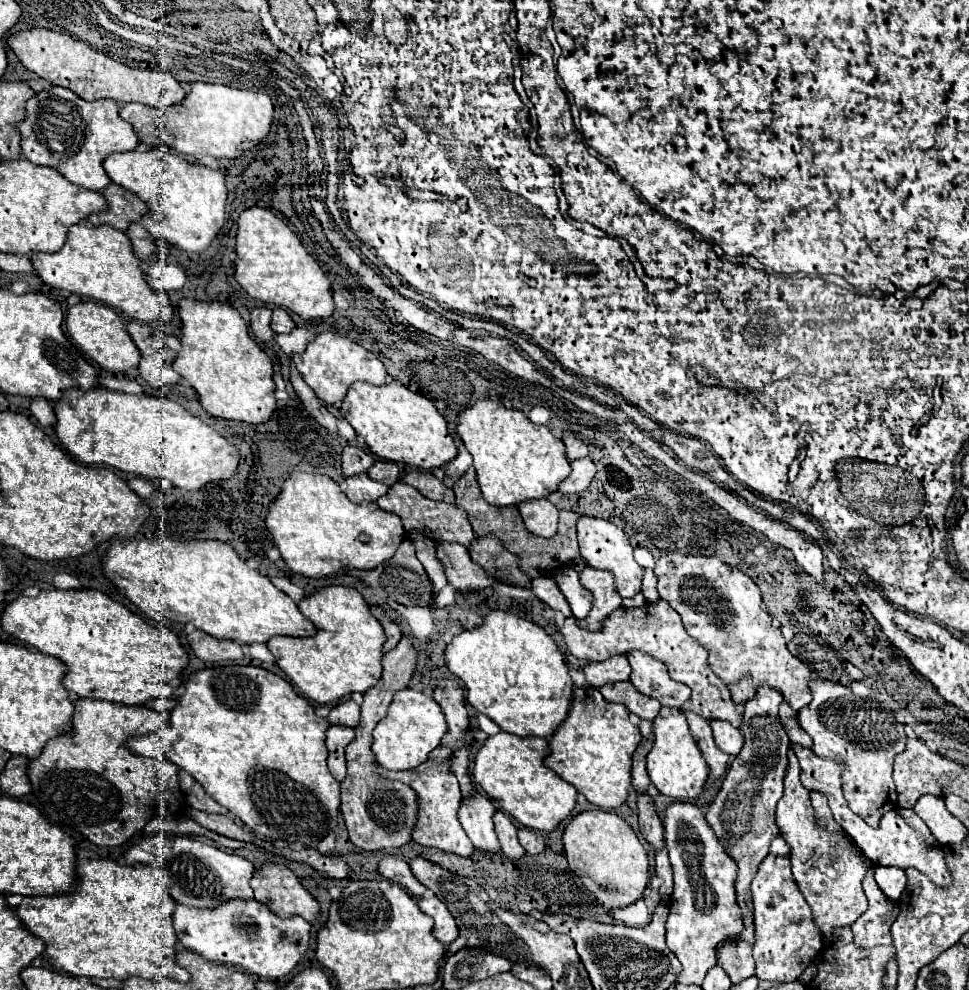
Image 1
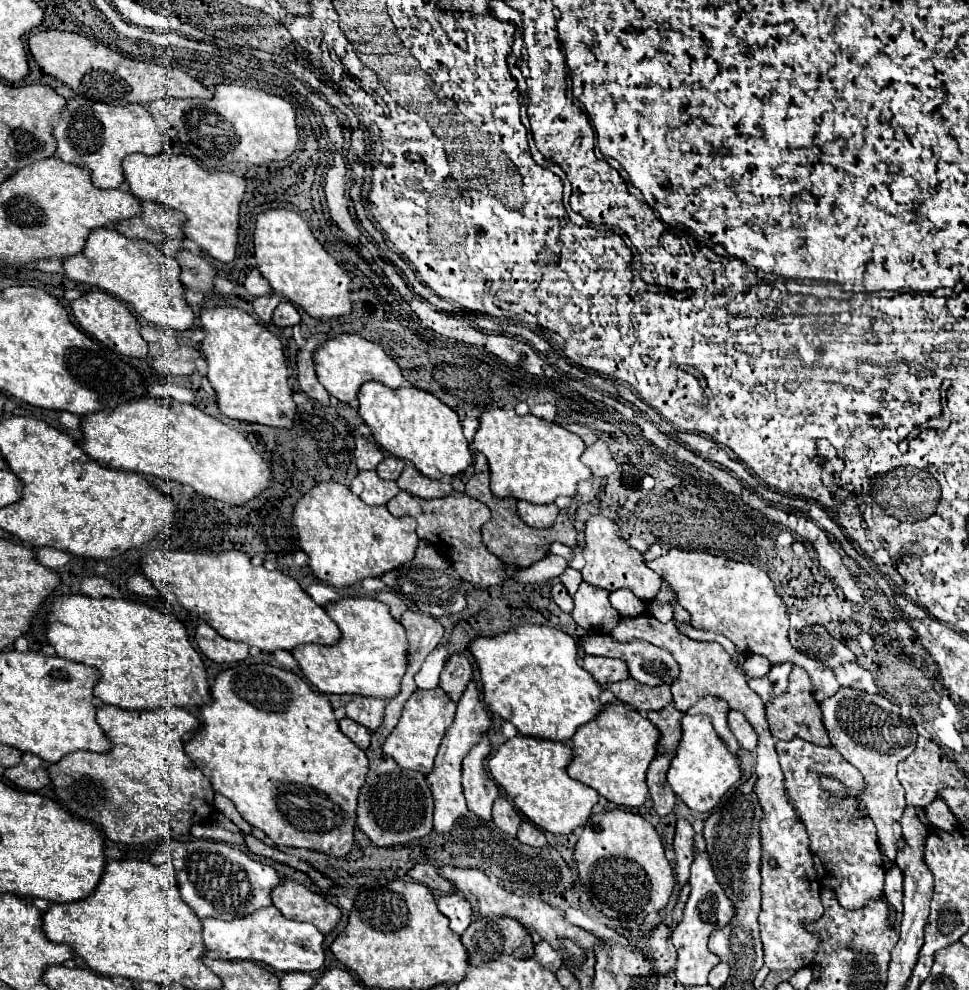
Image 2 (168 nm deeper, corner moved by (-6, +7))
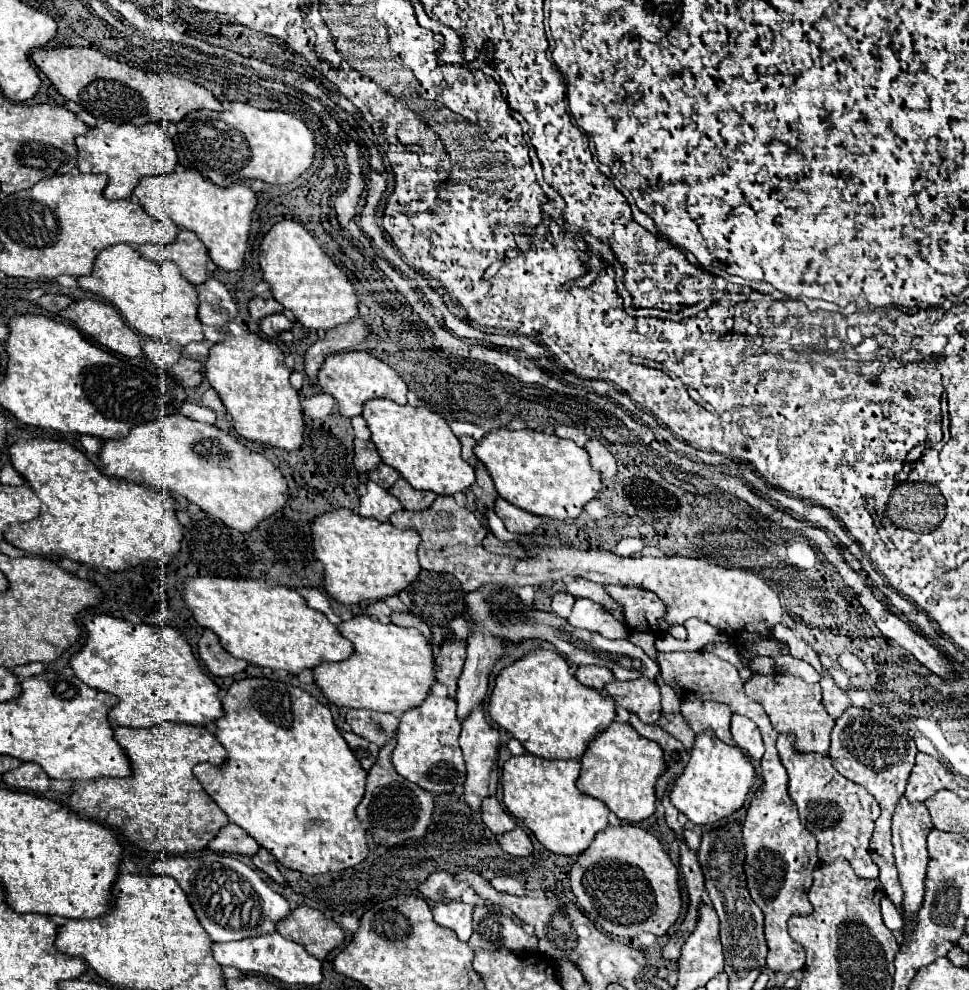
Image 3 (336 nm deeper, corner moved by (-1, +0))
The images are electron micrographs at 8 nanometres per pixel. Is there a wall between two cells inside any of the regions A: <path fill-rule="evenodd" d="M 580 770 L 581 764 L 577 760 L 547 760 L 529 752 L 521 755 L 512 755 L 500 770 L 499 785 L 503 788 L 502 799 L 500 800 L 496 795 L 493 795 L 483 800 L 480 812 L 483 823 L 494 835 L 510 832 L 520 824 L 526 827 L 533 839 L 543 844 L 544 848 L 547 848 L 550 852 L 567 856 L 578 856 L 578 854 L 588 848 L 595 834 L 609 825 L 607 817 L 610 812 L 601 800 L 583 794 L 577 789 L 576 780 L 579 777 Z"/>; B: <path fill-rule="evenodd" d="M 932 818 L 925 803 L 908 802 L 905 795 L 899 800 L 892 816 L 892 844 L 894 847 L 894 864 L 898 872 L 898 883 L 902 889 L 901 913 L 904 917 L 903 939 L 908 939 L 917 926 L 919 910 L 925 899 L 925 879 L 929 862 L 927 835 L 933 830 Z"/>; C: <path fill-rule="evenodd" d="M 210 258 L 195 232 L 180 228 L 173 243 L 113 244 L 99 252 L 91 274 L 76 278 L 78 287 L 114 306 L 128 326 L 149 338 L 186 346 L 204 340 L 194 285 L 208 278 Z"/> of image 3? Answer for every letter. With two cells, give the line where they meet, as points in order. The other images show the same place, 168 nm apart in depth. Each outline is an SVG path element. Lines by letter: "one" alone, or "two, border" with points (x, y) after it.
A: two, border (501, 800), (501, 804), (518, 824)
B: one
C: two, border (132, 245), (136, 251), (148, 259), (172, 261), (176, 268), (194, 284)

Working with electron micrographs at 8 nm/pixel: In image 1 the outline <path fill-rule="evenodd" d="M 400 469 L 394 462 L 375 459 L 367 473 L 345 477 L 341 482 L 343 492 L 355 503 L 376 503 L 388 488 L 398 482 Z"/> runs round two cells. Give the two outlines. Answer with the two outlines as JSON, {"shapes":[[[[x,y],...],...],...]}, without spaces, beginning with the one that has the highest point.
{"shapes":[[[[375,459],[374,464],[367,470],[368,476],[375,482],[382,482],[386,486],[392,486],[400,479],[400,469],[394,462],[389,462],[384,459]]],[[[367,473],[345,477],[341,482],[343,492],[355,503],[376,503],[380,496],[385,495],[389,486],[371,480]]]]}

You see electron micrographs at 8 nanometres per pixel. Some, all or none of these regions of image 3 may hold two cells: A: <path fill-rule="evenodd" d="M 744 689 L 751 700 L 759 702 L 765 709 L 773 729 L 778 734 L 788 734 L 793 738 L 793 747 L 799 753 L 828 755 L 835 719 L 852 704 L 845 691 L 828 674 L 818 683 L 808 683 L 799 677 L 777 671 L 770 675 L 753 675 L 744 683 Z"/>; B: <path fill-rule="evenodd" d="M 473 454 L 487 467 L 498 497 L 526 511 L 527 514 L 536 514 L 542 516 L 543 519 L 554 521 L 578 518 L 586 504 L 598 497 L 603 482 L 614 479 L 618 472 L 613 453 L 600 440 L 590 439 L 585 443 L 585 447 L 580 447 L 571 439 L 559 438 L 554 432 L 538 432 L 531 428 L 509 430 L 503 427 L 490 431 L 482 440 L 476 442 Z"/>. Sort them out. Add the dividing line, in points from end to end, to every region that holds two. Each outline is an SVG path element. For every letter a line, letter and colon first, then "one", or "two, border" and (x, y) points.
A: two, border (818, 682), (821, 689), (821, 703), (834, 719)
B: two, border (584, 447), (590, 465), (603, 481)

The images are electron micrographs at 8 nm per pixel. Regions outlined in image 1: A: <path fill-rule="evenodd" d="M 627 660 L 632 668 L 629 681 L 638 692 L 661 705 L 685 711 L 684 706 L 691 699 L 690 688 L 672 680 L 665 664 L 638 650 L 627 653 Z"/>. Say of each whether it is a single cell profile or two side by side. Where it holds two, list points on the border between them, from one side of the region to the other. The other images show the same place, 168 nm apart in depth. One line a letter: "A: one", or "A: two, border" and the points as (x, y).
A: one

